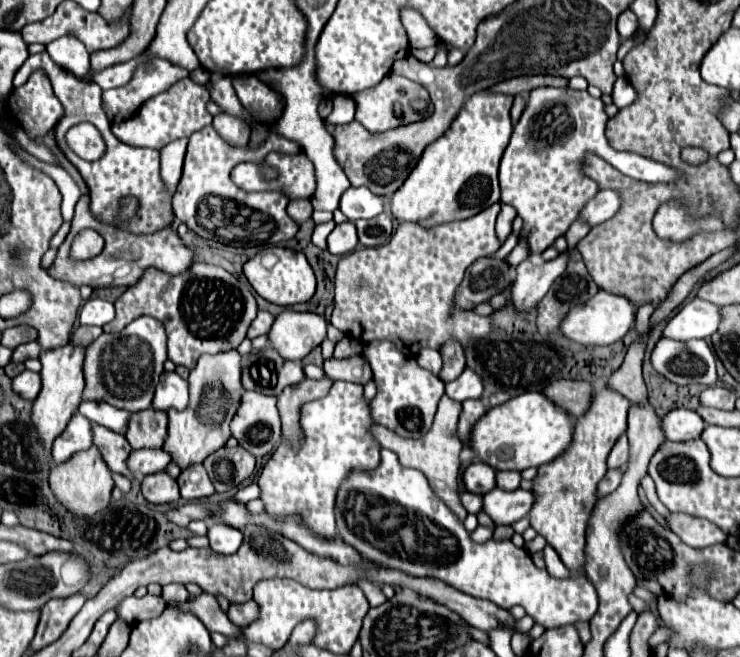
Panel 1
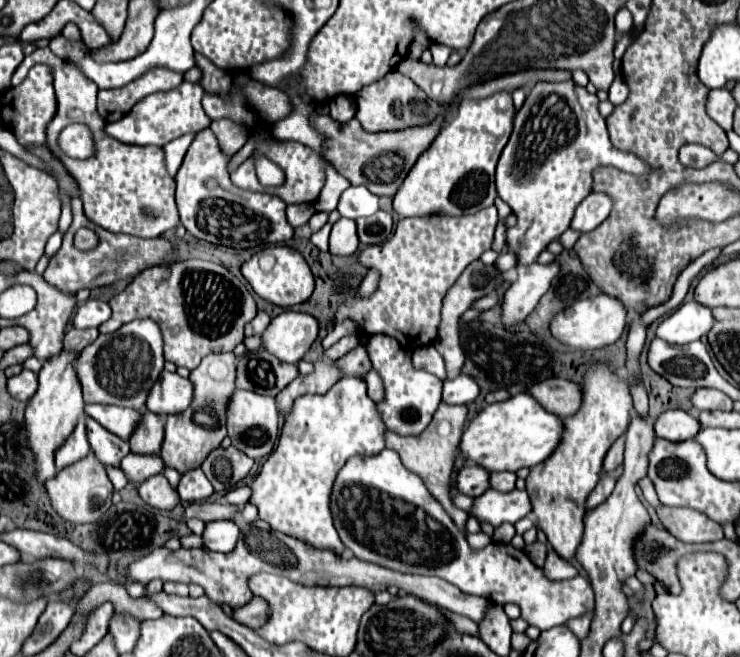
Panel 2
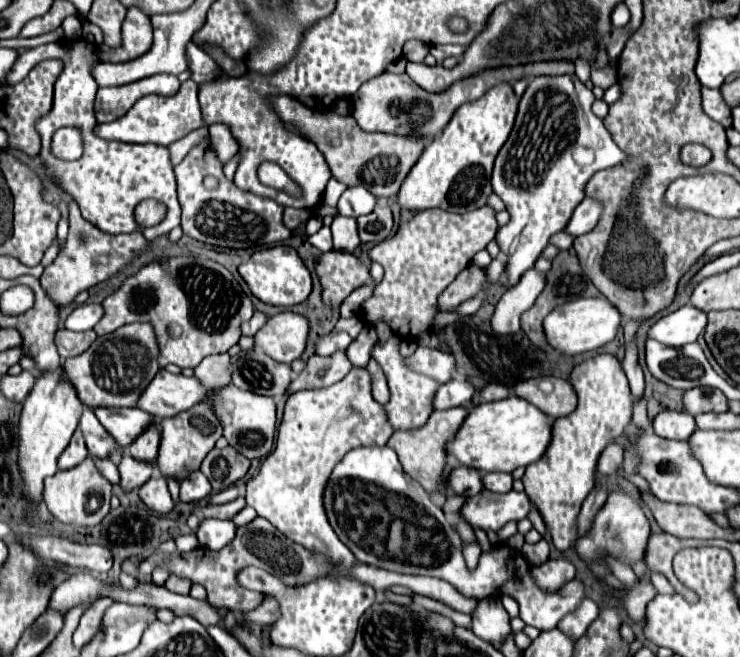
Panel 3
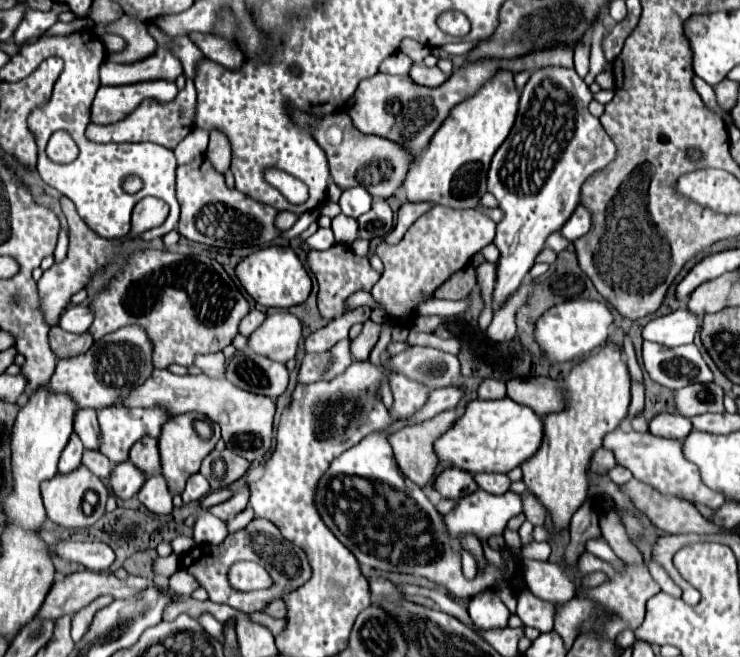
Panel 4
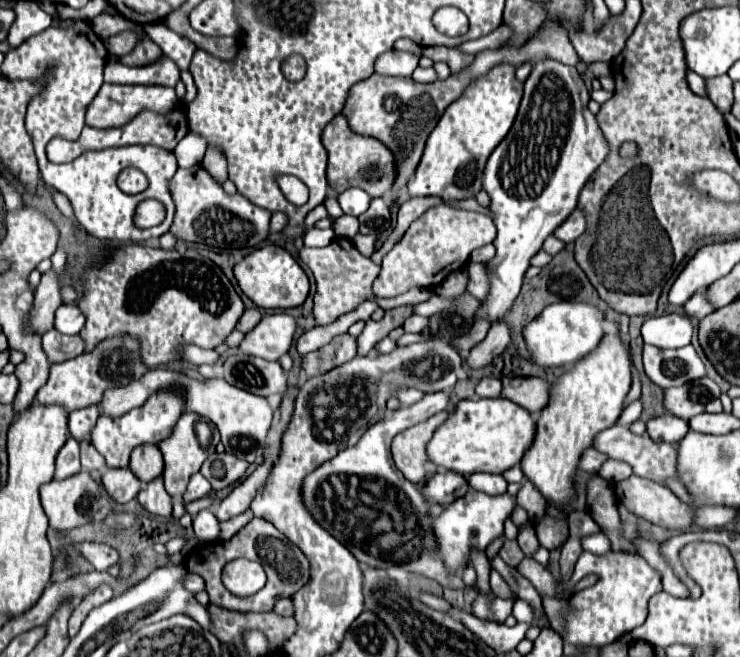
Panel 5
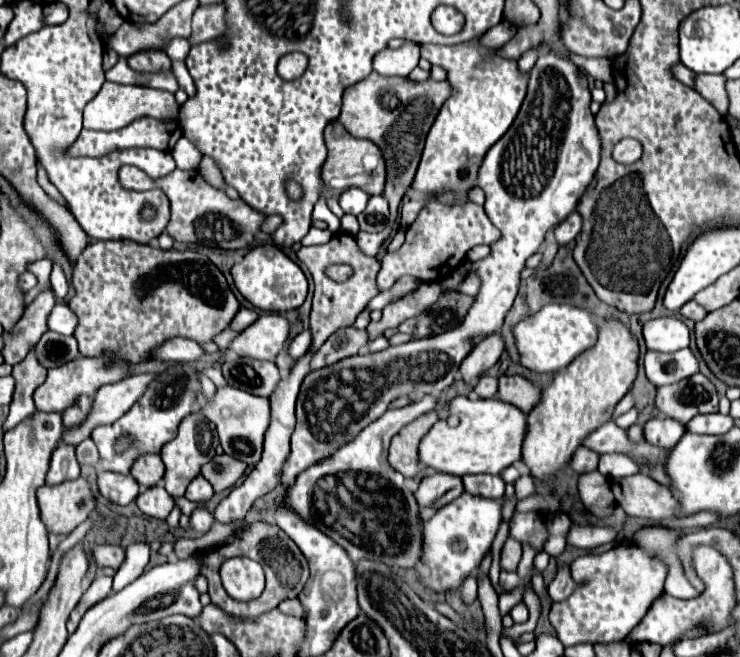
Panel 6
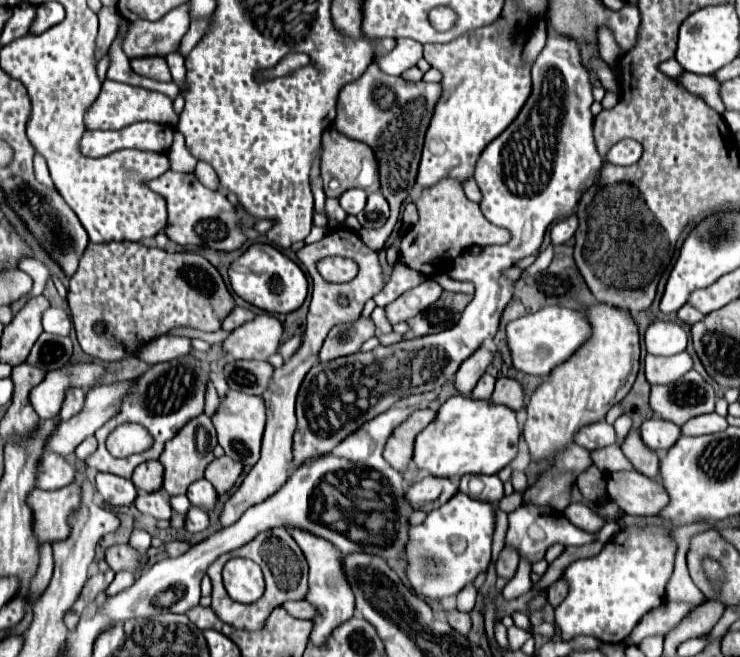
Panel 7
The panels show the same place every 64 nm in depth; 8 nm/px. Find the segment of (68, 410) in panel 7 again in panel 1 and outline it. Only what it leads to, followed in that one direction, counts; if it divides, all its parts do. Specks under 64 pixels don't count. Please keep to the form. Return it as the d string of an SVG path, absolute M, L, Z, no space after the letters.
M94 424L92 430L94 430L94 444L100 444L100 450L104 450L104 460L106 460L108 468L116 474L130 478L132 472L126 466L126 460L128 460L132 448L130 448L128 440L122 434L112 432L110 428L104 428L98 424Z

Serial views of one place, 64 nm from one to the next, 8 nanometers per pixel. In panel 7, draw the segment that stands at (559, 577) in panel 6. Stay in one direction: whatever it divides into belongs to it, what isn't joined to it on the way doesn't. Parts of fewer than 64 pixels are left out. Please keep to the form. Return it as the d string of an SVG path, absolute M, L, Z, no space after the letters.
M562 578L548 586L548 602L550 602L554 608L556 608L556 604L560 604L560 602L566 598L566 594L568 594L568 584L566 584L566 580L562 580Z

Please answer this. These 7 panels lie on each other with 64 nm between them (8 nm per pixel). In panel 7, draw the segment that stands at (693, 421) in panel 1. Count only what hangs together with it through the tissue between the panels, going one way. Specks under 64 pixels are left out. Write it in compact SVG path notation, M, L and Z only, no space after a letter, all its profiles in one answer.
M650 418L648 422L642 424L640 434L642 434L642 440L648 448L658 450L658 452L666 452L676 444L676 440L680 438L682 432L676 424L672 424L668 420Z

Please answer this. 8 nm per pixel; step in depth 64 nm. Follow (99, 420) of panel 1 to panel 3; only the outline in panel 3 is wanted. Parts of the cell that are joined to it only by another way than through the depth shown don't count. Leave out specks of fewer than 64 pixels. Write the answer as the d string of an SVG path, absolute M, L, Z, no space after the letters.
M92 408L100 424L106 428L108 434L120 444L120 450L132 444L132 440L150 424L154 422L148 412L140 408Z

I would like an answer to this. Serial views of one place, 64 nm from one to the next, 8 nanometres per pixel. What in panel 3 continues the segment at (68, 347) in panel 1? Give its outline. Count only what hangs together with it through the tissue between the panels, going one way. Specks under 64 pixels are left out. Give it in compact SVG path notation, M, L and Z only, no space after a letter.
M62 364L56 370L40 372L20 416L20 472L24 472L24 482L32 498L40 498L44 478L56 474L56 458L68 446L74 430L78 428L82 412L84 404L80 402L76 388L64 378Z

